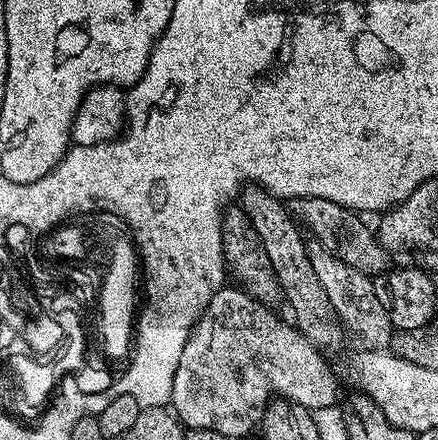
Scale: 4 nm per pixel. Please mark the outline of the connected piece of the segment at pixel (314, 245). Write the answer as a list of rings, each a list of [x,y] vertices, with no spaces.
[[[316,241],[306,242],[305,248],[311,261],[311,269],[315,269],[315,277],[319,277],[319,285],[327,293],[327,301],[331,301],[333,312],[350,332],[354,331],[365,342],[369,349],[385,349],[390,346],[389,337],[395,328],[389,324],[387,309],[383,309],[383,301],[375,297],[375,285],[368,275],[359,273],[359,269],[351,269],[351,265],[343,265],[339,257],[335,257],[323,245]]]

